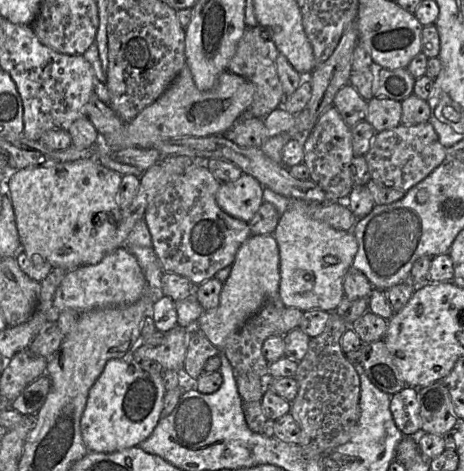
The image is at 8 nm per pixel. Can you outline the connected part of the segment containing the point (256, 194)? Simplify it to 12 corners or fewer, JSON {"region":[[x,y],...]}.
{"region":[[243,173],[222,182],[215,199],[247,223],[263,203],[263,186]]}

